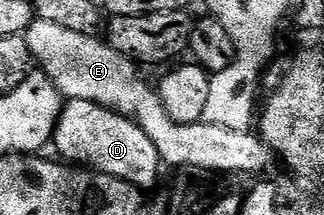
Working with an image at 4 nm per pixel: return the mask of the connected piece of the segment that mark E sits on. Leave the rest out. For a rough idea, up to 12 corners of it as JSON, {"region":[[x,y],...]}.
{"region":[[34,19],[34,61],[66,97],[120,110],[166,165],[261,172],[260,135],[176,124],[134,61]]}

